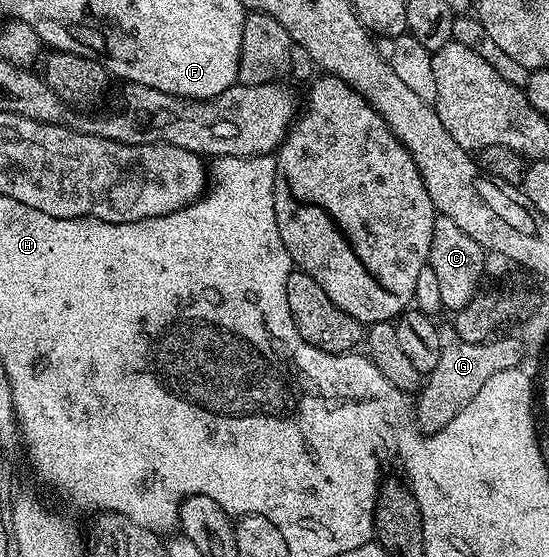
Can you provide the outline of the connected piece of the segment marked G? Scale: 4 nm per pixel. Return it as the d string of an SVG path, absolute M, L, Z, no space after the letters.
M439 325L440 332L440 360L436 368L423 381L420 393L416 398L416 425L424 434L434 434L444 424L448 424L484 388L484 380L496 376L496 372L508 368L519 368L524 359L519 355L519 347L516 342L511 342L509 337L495 336L489 342L480 344L468 344L468 340L460 340L456 336L453 325Z

